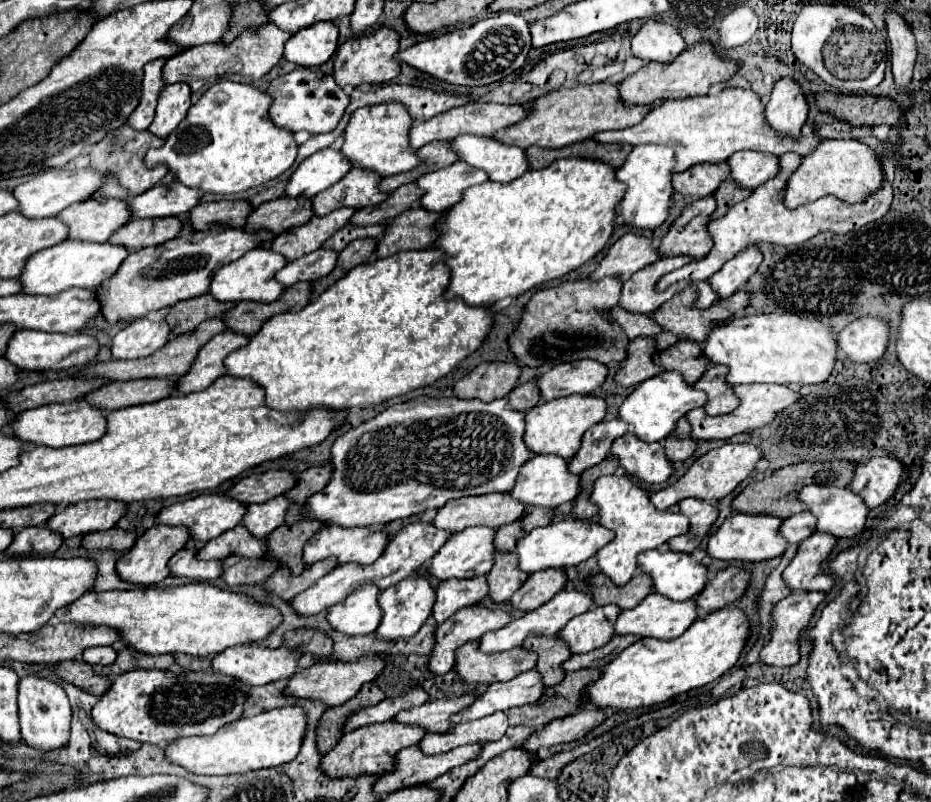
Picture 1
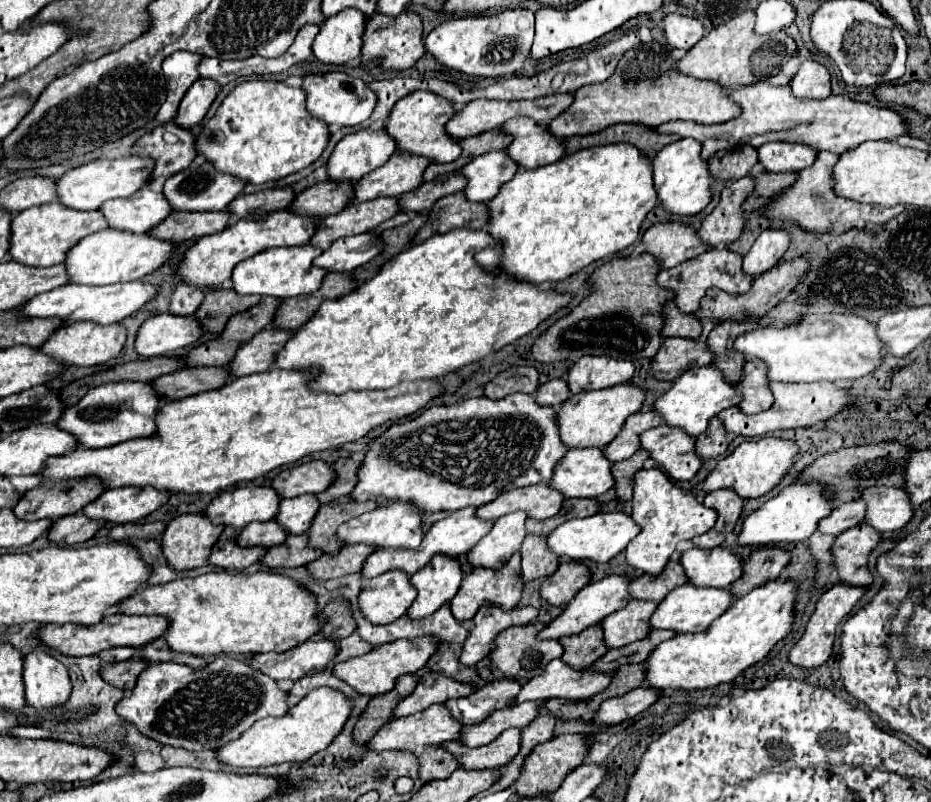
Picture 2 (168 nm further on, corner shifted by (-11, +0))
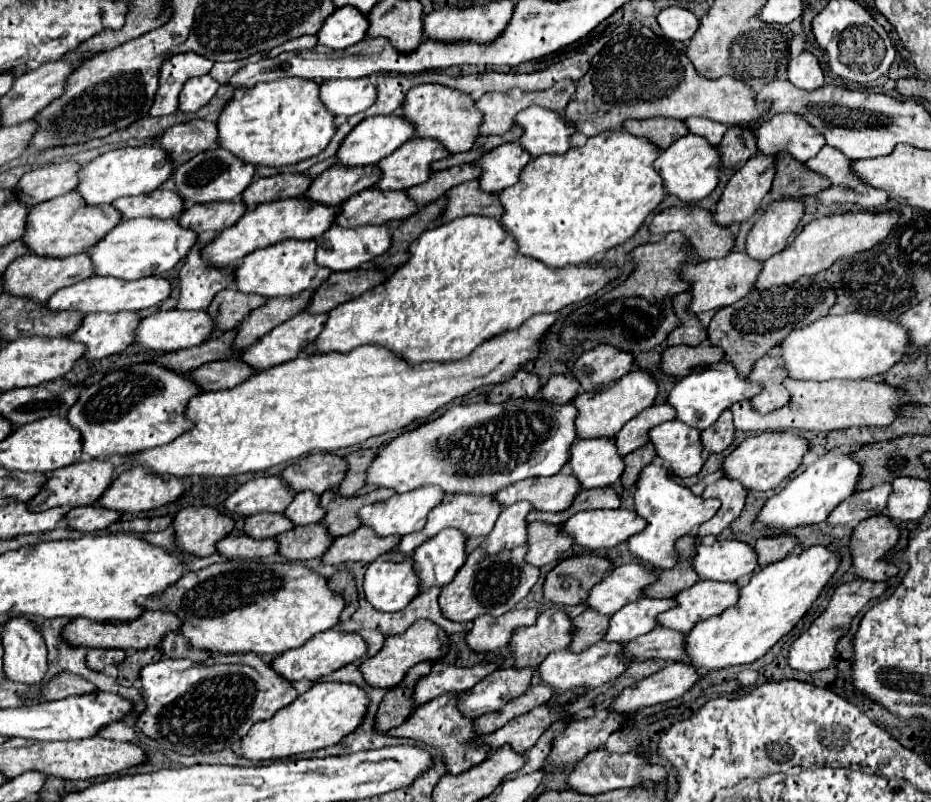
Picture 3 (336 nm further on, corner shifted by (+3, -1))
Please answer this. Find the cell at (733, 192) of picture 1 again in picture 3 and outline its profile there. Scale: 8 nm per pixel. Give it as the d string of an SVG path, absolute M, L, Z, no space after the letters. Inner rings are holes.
M780 153L776 159L776 177L772 185L774 197L802 197L816 195L828 189L832 183L820 173L796 161L790 153Z

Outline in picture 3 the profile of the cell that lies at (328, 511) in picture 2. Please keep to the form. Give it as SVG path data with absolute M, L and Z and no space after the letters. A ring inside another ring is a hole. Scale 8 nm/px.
M386 487L374 489L374 491L364 493L364 495L356 495L356 497L342 497L336 489L330 489L320 499L322 507L326 509L326 517L324 517L322 523L328 525L328 529L334 537L348 535L348 533L356 531L362 525L362 521L358 517L358 511L364 505L384 501L392 495L394 495L394 491L386 489Z

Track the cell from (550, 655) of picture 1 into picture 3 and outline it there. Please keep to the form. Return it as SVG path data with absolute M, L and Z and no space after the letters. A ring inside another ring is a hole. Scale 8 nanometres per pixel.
M586 609L582 615L578 615L574 619L576 625L576 635L570 643L572 651L584 651L590 645L594 645L596 641L604 639L606 631L608 631L608 615L600 615L596 609Z

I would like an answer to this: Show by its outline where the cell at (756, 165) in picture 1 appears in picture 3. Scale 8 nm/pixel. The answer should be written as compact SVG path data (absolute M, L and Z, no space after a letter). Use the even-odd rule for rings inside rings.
M778 113L770 117L756 129L756 137L758 151L776 155L786 151L802 163L812 159L826 145L824 135L798 113Z

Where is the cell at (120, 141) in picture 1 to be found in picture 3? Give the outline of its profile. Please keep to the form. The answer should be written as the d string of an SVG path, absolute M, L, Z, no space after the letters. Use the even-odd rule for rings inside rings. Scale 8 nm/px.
M194 119L194 121L170 127L156 139L176 161L176 165L180 165L190 157L206 151L210 145L214 145L218 139L216 135L218 135L218 127L214 121Z

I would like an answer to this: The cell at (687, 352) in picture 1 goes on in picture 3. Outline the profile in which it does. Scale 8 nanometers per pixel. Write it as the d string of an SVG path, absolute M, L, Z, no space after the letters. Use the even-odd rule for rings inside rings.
M802 277L790 285L776 285L764 291L754 291L740 299L736 305L720 309L708 327L708 339L712 345L724 349L726 357L738 367L740 377L748 377L760 357L778 347L794 329L802 329L812 321L828 315L834 303L836 291L826 279Z

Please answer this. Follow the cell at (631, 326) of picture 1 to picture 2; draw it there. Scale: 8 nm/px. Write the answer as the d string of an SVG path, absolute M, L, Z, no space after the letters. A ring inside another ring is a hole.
M668 300L664 306L664 324L662 324L662 336L680 336L680 338L698 338L702 332L700 320L696 320L692 314L678 312L674 308L674 302Z

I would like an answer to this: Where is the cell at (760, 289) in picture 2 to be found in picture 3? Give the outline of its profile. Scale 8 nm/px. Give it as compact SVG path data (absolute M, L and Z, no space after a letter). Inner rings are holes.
M858 211L858 213L840 213L840 215L820 217L812 223L808 223L784 251L780 251L774 257L764 261L764 269L758 277L756 287L768 289L772 285L786 285L804 275L812 277L820 271L826 271L840 259L850 259L852 255L856 255L860 251L868 251L888 237L888 233L896 227L898 219L900 219L900 215L896 211L886 211L886 213Z

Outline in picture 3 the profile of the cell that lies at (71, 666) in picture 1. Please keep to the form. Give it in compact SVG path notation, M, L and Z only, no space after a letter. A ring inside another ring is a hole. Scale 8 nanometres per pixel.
M152 647L152 649L142 649L132 653L130 657L126 657L120 665L118 665L118 681L126 687L132 687L138 683L140 679L140 669L148 663L154 663L162 657L162 651Z

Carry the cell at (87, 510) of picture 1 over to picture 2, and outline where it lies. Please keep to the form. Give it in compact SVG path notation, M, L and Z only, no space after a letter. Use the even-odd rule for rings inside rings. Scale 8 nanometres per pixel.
M112 488L102 492L96 500L86 504L82 508L82 514L96 522L106 524L126 524L126 522L138 522L140 518L154 512L158 506L162 506L168 500L168 492L158 492L156 488Z

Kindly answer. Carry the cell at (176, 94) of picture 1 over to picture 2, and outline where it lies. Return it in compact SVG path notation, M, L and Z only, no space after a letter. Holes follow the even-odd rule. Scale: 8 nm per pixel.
M202 78L196 80L188 88L188 92L184 94L184 98L178 106L178 114L174 118L176 126L186 128L186 130L192 130L194 126L198 126L204 120L218 90L220 90L220 86L214 84L214 80L202 80Z

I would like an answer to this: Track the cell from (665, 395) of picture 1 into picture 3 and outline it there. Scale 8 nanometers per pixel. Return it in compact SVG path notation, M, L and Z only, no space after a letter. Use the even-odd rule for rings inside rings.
M720 361L720 363L708 365L704 369L698 369L696 373L690 373L680 383L676 383L668 397L668 403L676 409L678 419L684 421L686 425L692 425L696 429L708 429L710 425L714 425L718 421L722 411L730 409L738 401L752 399L760 391L762 391L760 383L738 377L738 371L730 361Z

